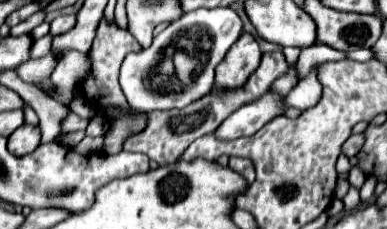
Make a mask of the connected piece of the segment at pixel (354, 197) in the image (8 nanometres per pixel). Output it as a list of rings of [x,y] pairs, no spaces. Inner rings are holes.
[[[350,187],[348,193],[343,197],[342,202],[344,204],[345,211],[356,209],[361,203],[359,190],[355,187]]]

